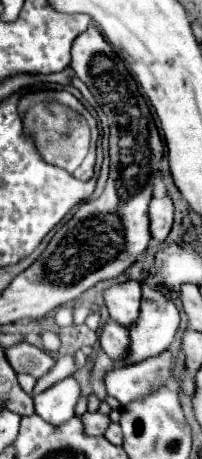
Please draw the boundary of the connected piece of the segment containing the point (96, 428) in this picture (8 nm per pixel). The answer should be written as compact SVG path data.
M86 412L82 416L82 424L84 424L84 434L88 434L88 436L100 436L100 434L106 432L106 428L110 424L110 418L108 416L102 416L98 412L96 414Z

